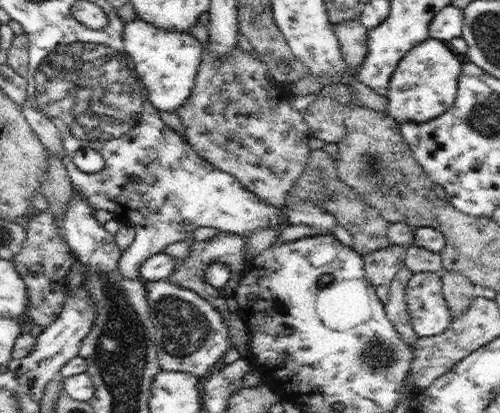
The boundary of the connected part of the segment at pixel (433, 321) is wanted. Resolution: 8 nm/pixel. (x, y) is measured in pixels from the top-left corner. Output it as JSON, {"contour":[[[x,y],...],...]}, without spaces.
{"contour":[[[442,271],[413,273],[406,286],[406,303],[416,336],[430,337],[444,333],[453,317],[444,301]]]}

